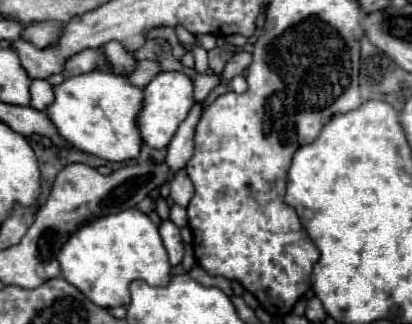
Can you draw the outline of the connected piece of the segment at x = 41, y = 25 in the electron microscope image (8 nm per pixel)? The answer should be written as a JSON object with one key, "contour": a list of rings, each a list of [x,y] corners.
{"contour":[[[31,22],[23,28],[21,38],[37,44],[37,48],[47,48],[49,40],[57,40],[57,32],[61,32],[61,24],[57,22]]]}

